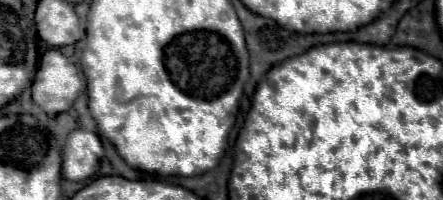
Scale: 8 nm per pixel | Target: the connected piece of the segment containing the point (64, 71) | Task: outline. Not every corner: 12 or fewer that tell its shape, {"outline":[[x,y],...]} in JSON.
{"outline":[[57,48],[43,54],[33,102],[53,118],[67,112],[85,76]]}

